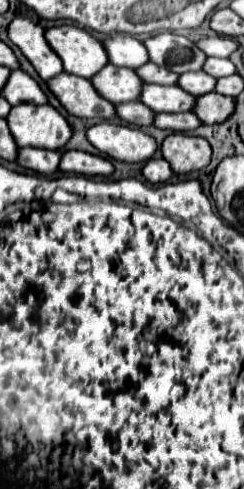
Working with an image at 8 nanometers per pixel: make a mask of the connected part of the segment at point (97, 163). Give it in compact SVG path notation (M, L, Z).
M67 150L61 156L59 170L83 176L111 176L115 172L115 166L107 158L87 154L81 150Z

